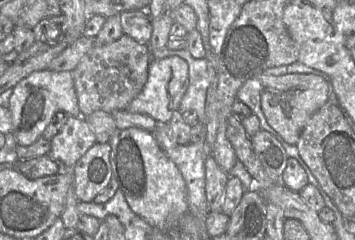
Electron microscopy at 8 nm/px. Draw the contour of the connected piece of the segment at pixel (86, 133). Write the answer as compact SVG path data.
M68 116L65 124L51 140L49 155L61 166L73 168L95 143L95 133L86 119Z

